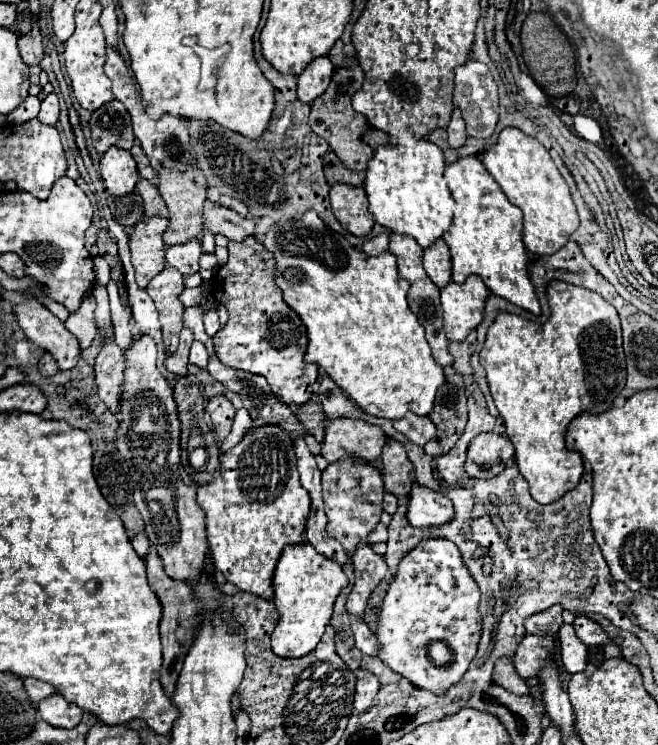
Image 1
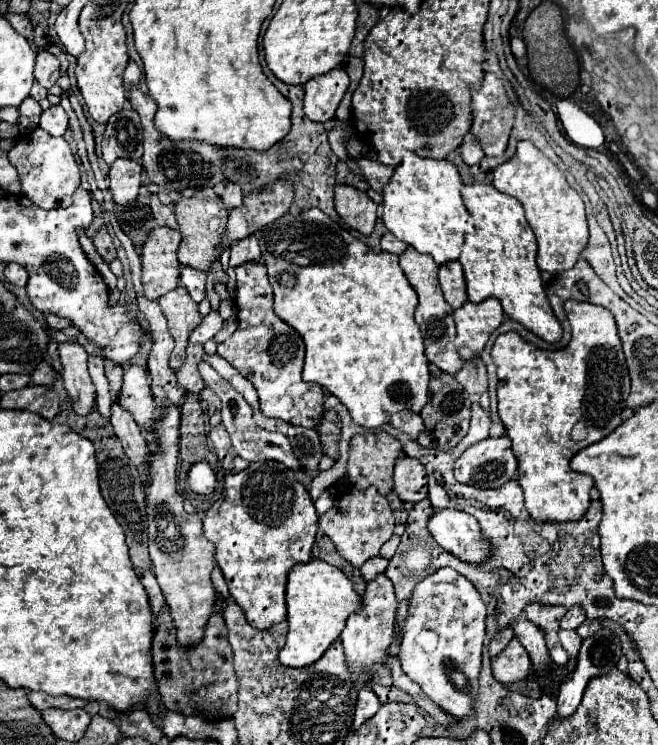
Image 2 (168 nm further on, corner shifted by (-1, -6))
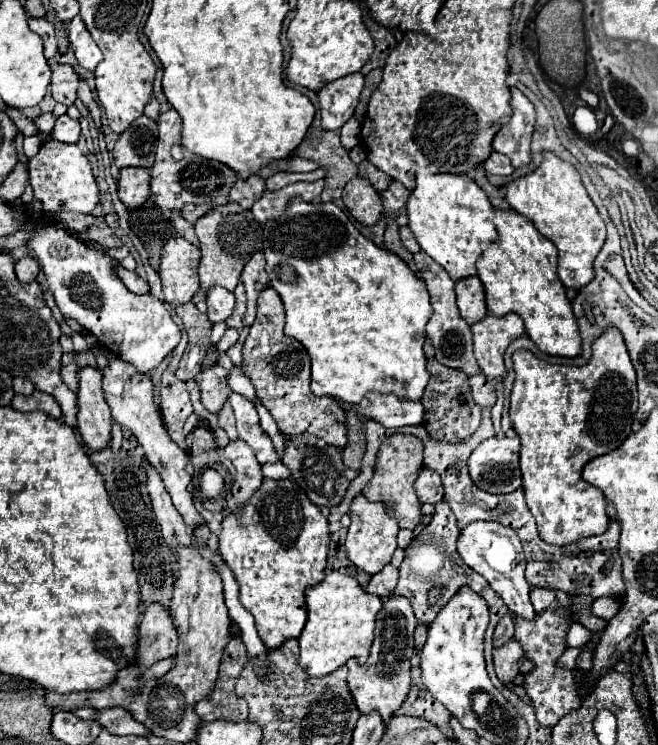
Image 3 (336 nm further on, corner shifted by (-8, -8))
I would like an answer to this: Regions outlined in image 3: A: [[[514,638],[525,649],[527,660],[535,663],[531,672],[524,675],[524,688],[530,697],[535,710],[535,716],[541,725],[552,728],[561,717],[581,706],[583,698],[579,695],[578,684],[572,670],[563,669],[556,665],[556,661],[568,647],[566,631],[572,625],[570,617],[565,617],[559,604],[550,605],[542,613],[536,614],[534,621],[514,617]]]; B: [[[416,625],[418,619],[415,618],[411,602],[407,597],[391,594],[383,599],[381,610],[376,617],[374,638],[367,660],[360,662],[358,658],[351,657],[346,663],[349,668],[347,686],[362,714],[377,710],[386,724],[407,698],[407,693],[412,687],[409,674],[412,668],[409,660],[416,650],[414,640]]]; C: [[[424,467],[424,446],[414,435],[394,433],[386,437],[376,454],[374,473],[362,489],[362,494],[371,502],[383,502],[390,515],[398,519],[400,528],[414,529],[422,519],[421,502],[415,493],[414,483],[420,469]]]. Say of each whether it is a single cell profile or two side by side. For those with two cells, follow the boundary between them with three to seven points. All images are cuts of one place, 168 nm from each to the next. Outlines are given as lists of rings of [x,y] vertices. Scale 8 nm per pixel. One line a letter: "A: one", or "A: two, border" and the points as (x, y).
A: one
B: one
C: one

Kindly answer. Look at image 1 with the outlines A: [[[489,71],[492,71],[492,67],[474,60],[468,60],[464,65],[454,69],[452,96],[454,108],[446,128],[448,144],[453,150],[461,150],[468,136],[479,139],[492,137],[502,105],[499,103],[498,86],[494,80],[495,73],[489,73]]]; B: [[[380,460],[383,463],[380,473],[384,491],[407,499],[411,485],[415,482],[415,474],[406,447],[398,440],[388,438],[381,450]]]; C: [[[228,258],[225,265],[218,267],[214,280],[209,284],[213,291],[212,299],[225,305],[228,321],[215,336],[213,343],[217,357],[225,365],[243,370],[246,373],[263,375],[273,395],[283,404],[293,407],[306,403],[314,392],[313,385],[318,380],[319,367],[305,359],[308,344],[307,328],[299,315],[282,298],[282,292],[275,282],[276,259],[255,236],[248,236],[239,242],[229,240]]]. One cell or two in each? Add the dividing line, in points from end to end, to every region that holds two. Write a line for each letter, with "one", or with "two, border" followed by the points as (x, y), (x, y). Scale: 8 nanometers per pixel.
A: two, border (454, 107), (456, 106), (460, 110), (467, 136)
B: one
C: one

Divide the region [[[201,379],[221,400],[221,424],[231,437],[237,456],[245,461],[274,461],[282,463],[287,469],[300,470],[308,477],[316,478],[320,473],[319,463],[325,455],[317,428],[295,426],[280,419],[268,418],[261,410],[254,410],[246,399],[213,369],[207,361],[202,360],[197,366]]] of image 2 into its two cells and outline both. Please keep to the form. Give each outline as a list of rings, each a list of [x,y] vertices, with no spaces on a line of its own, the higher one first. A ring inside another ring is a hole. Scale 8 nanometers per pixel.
[[[202,360],[197,366],[201,379],[206,382],[212,392],[221,400],[221,424],[224,425],[231,437],[237,456],[245,461],[274,461],[282,463],[287,469],[300,470],[300,461],[297,453],[286,435],[277,432],[266,431],[258,427],[253,418],[254,408],[246,402],[246,399],[213,369],[207,361]]]
[[[254,410],[253,418],[258,427],[286,435],[298,455],[300,471],[313,479],[319,475],[319,463],[325,453],[317,428],[307,429],[307,427],[285,423],[280,419],[268,418],[261,413],[261,410]]]

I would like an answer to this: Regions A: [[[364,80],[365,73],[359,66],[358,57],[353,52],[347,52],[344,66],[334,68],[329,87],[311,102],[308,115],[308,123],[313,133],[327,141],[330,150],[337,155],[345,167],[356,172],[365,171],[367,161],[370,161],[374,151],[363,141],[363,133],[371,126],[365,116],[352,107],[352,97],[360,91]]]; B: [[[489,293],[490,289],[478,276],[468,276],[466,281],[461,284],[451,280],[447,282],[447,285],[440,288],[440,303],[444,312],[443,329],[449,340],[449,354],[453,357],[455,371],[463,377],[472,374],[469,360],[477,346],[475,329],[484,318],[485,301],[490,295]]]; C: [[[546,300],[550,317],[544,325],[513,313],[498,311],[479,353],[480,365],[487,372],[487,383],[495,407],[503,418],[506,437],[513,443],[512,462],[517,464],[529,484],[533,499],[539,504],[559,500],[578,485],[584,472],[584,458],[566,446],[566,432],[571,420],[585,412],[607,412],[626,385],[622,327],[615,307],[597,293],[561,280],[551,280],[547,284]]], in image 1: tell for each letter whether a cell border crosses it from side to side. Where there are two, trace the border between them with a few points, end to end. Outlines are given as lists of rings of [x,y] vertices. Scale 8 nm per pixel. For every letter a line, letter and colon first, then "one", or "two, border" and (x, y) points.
A: one
B: two, border (474, 330), (472, 329), (460, 341), (449, 340)
C: one

